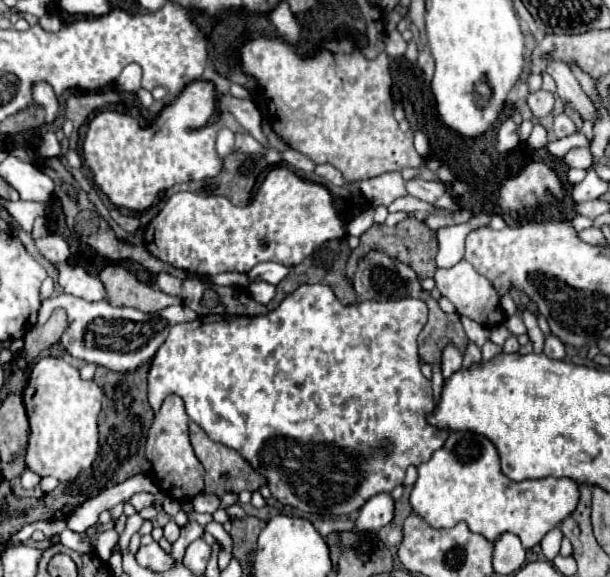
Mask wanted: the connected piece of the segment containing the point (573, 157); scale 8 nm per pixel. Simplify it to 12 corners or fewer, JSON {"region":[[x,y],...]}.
{"region":[[572,148],[564,162],[572,168],[588,168],[594,158],[588,148]]}

